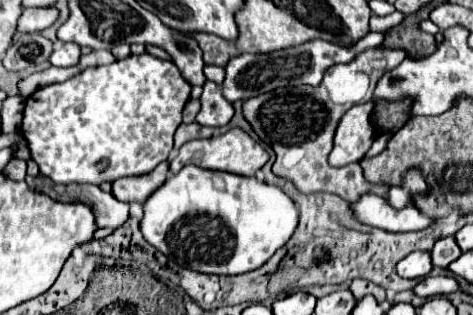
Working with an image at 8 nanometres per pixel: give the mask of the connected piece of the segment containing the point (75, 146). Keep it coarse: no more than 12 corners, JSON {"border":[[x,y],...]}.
{"border":[[149,53],[37,89],[21,133],[55,183],[169,159],[191,85]]}

